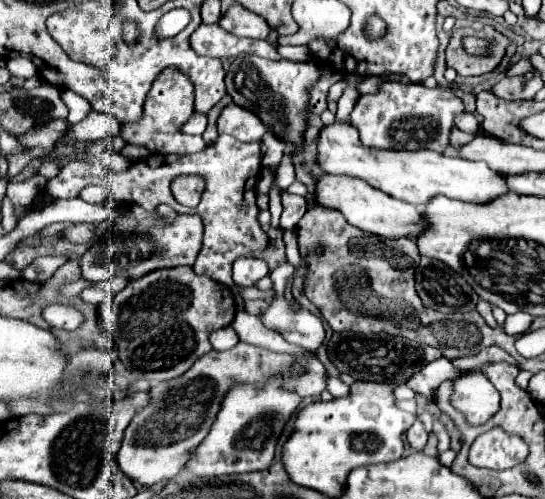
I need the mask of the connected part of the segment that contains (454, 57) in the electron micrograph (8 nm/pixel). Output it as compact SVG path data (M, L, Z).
M488 26L488 38L496 40L494 46L494 54L490 58L480 58L480 56L468 56L462 48L462 38L474 34L474 36L486 36L484 32L474 32L472 28L458 28L454 30L454 34L450 36L450 44L446 48L446 64L450 68L454 68L460 76L482 76L492 72L504 58L506 48L510 46L510 40L500 34L498 30L494 30L492 26Z

